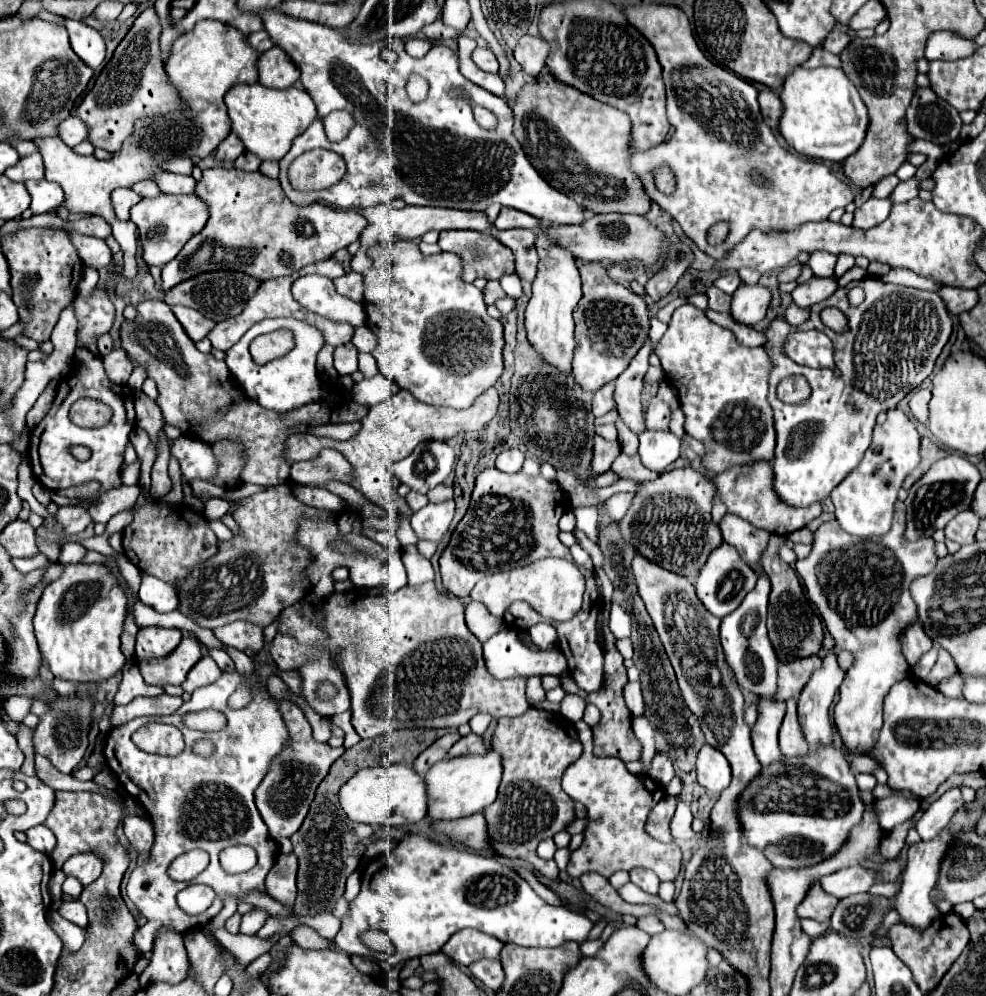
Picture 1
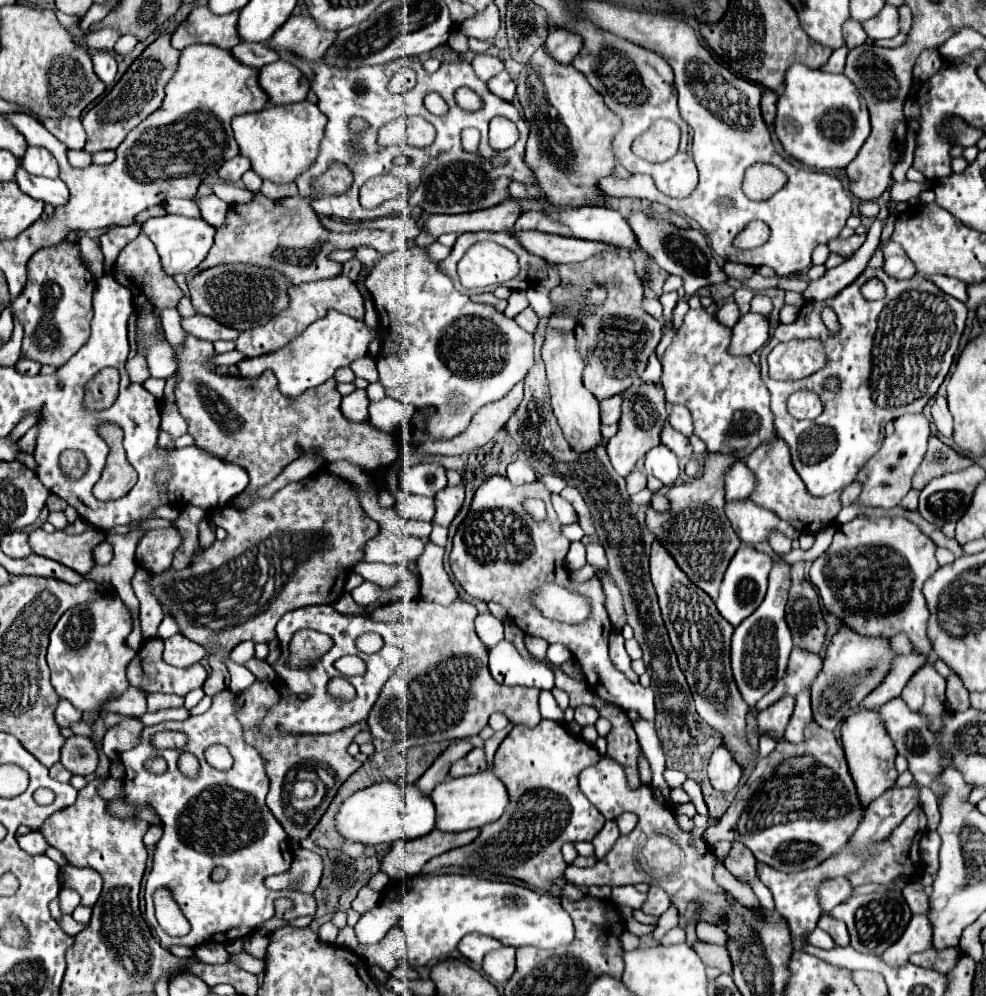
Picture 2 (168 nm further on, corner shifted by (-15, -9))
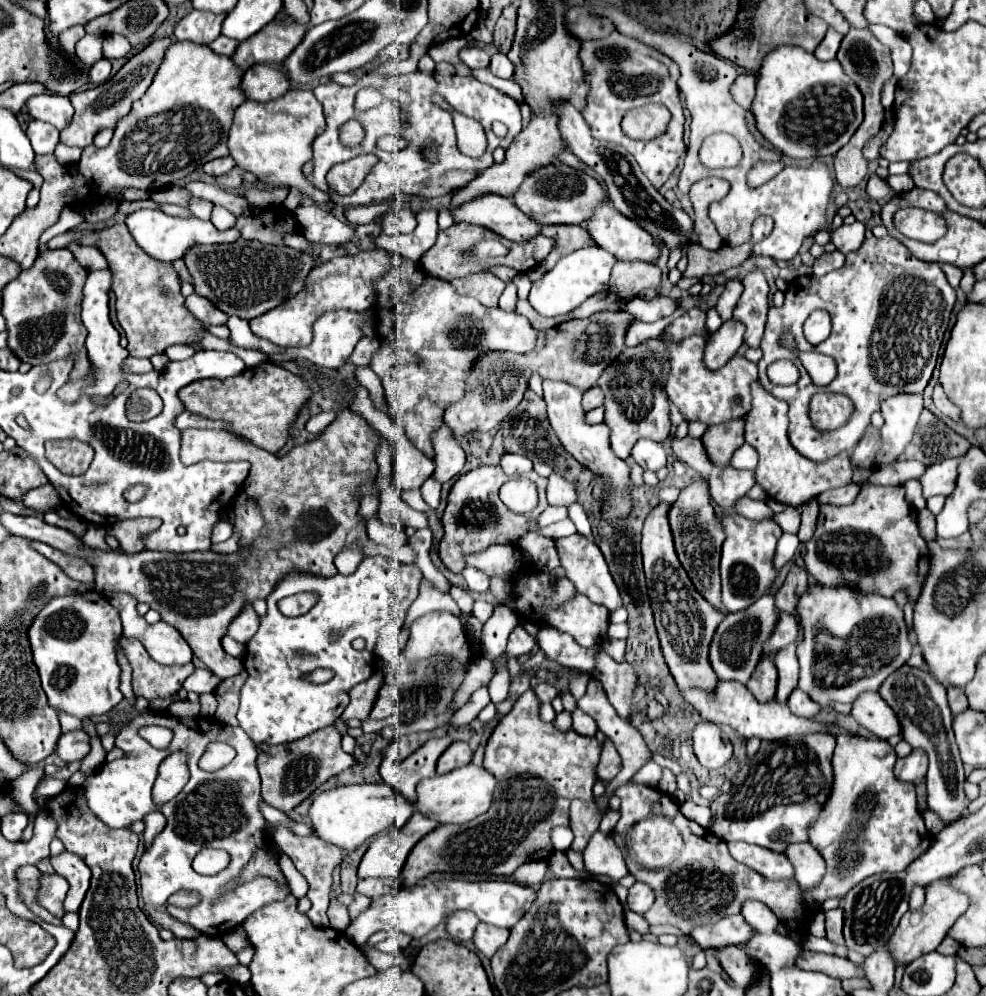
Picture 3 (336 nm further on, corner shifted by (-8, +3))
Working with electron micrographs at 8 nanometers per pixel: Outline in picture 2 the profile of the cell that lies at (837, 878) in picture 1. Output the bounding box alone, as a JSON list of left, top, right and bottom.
[819,878,853,910]

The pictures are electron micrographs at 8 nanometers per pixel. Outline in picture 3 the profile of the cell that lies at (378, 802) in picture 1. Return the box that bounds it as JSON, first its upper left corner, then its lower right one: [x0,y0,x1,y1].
[308,784,412,850]

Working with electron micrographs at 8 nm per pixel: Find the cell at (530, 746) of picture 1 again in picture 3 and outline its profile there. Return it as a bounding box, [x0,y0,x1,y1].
[402,690,602,886]

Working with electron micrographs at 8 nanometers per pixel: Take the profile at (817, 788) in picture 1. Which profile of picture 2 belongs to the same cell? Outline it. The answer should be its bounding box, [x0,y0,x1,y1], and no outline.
[703,722,863,872]

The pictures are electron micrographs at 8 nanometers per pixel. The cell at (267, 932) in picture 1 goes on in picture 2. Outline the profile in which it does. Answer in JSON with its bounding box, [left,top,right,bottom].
[244,932,269,959]

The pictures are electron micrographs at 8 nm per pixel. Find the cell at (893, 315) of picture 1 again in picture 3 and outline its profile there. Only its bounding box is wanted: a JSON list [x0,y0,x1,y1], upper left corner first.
[758,236,956,462]

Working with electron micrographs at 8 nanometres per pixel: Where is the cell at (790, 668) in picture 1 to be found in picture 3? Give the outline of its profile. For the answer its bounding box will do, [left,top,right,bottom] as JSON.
[764,612,800,658]

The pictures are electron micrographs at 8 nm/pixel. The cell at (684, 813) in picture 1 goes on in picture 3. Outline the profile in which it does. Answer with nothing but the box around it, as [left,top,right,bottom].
[632,762,662,786]

